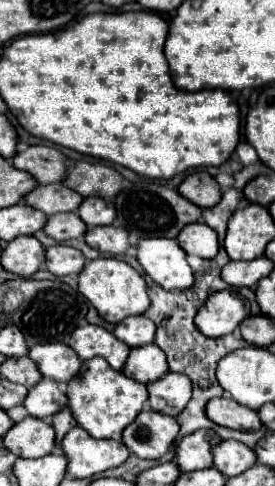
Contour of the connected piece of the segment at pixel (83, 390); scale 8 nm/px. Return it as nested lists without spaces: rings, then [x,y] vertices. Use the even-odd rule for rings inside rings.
[[[104,358],[84,362],[78,376],[74,376],[68,382],[66,396],[74,420],[92,438],[120,438],[122,430],[136,420],[136,416],[144,410],[144,404],[148,400],[146,386],[126,378],[122,372],[112,370]]]

